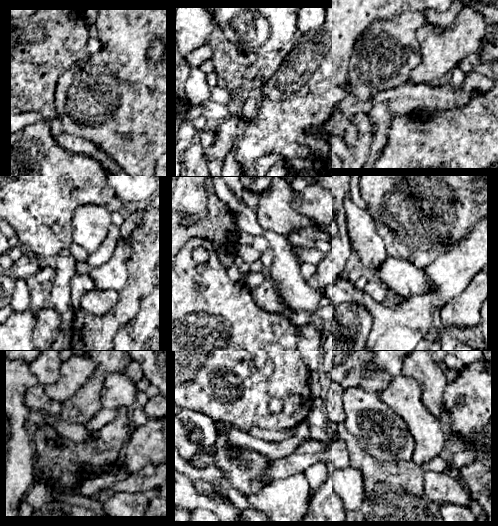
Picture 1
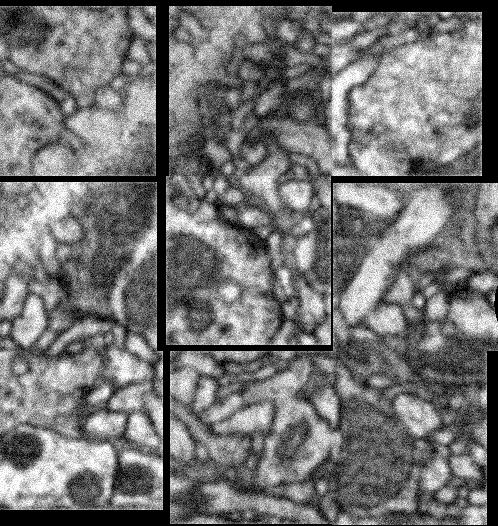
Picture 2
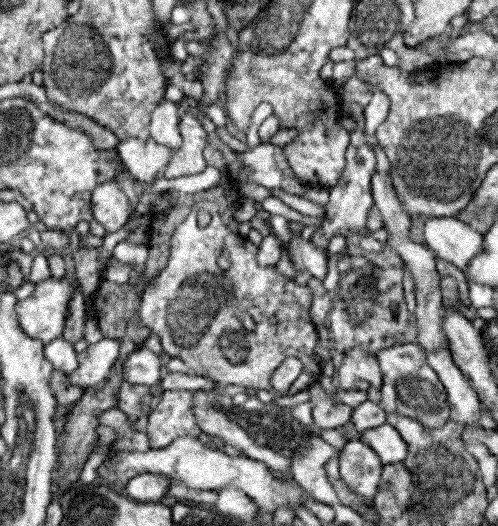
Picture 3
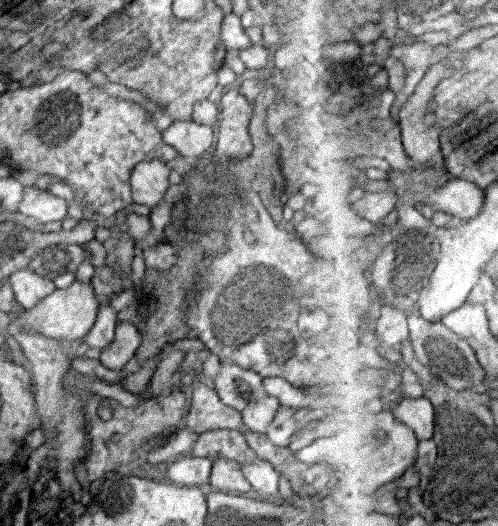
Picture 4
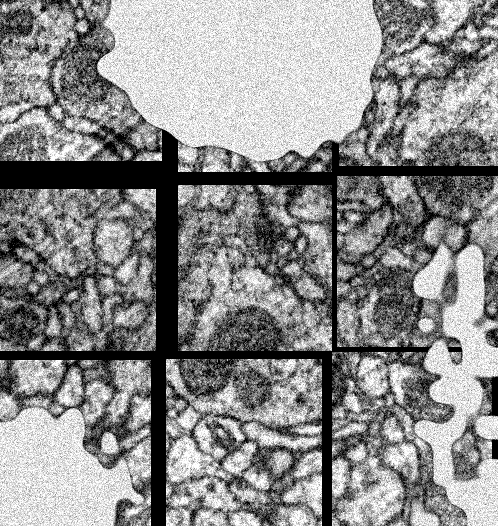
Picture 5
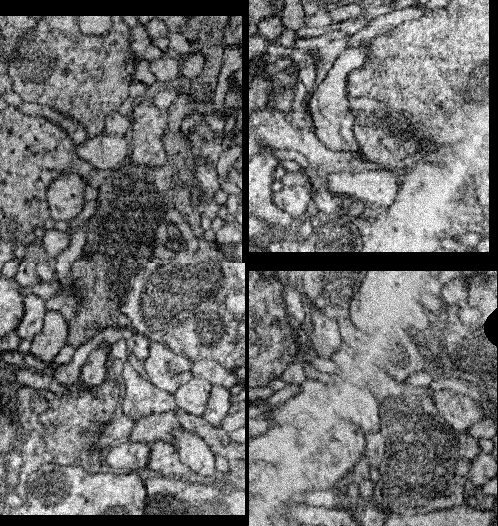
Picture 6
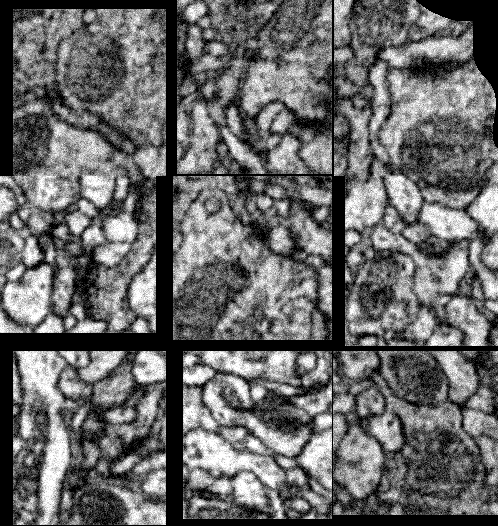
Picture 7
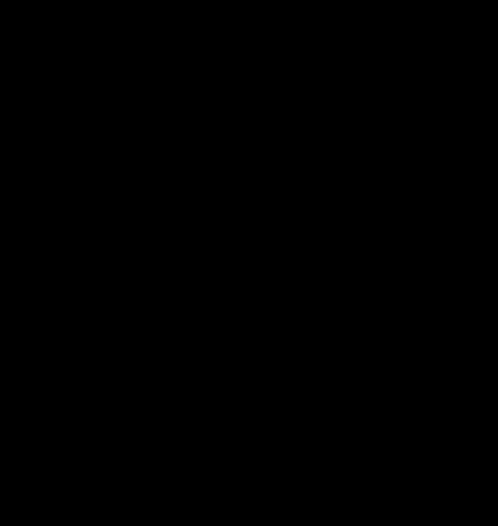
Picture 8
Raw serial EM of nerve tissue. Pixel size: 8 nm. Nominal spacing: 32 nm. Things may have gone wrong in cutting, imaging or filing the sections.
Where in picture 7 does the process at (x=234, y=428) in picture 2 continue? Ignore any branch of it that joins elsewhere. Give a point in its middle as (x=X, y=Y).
(x=323, y=458)

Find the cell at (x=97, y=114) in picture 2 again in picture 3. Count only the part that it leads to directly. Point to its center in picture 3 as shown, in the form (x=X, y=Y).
(x=145, y=160)

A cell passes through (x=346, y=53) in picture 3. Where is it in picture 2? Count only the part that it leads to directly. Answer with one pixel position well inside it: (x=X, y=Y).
(x=287, y=31)

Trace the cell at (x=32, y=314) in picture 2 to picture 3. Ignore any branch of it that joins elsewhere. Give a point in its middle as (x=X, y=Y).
(x=95, y=364)

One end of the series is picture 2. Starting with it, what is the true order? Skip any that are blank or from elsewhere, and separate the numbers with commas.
2, 6, 4, 5, 1, 7, 3

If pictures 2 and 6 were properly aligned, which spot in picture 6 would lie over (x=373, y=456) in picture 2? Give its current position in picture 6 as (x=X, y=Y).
(x=417, y=455)

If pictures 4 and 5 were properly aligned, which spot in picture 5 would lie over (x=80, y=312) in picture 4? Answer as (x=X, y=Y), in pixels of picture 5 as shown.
(x=48, y=370)

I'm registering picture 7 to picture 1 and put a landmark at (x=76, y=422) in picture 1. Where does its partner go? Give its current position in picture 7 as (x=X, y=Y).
(x=109, y=402)

